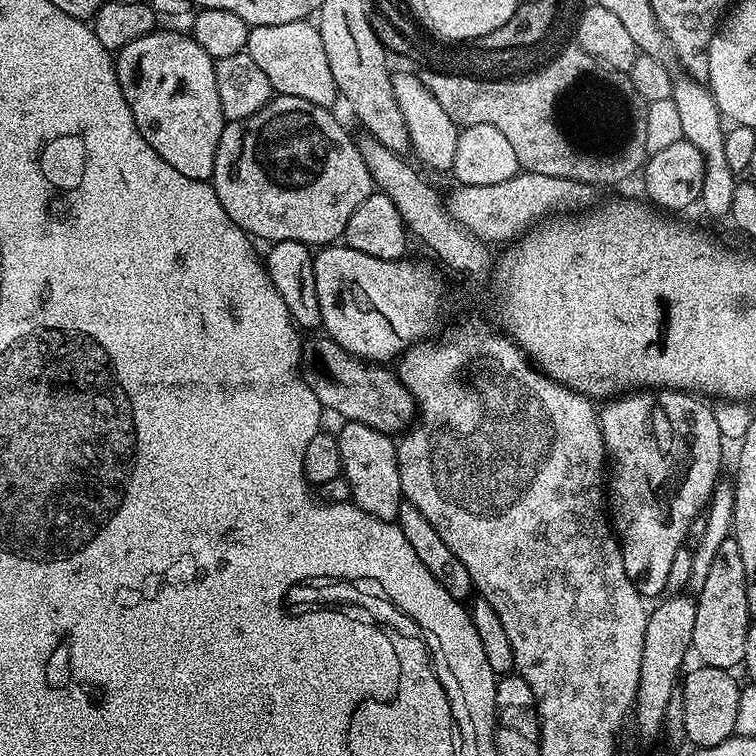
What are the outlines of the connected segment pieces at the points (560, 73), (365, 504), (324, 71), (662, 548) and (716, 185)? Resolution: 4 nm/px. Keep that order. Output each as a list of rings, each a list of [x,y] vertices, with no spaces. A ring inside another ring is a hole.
[[[575,50],[567,51],[567,55],[564,55],[559,63],[552,65],[552,68],[544,72],[544,75],[535,75],[521,83],[501,83],[495,78],[478,80],[482,78],[477,78],[475,75],[457,76],[438,72],[420,72],[419,78],[420,81],[428,87],[430,94],[434,94],[434,98],[438,98],[442,110],[446,110],[446,114],[450,114],[450,118],[460,128],[489,124],[498,130],[502,130],[502,134],[506,134],[506,138],[510,141],[510,146],[514,146],[514,154],[518,158],[518,162],[523,171],[533,172],[534,174],[550,174],[550,178],[570,178],[574,182],[582,182],[583,184],[593,186],[599,186],[599,184],[620,184],[623,180],[630,179],[635,172],[637,175],[637,173],[643,169],[646,163],[646,157],[649,155],[646,150],[646,114],[648,110],[645,100],[638,94],[638,90],[634,90],[632,79],[618,70],[614,72],[604,72],[603,69],[597,68],[592,60],[584,56],[583,52],[577,52]],[[568,80],[572,80],[572,148],[568,148],[568,144],[564,144],[564,140],[556,140],[556,128],[552,128],[552,96],[556,96],[556,92],[560,92],[560,88],[564,88],[564,84],[568,84]]]
[[[344,422],[339,426],[340,432],[335,433],[335,438],[342,458],[340,471],[349,484],[351,503],[366,510],[366,514],[374,514],[374,518],[395,521],[399,506],[405,501],[398,470],[397,441],[389,433],[362,426],[362,422]]]
[[[311,19],[282,22],[281,24],[257,24],[248,29],[248,56],[270,78],[273,93],[294,98],[306,98],[319,108],[331,108],[338,99],[334,74],[330,74],[330,62],[326,58],[326,46],[322,46],[322,34]]]
[[[671,388],[636,390],[631,394],[625,395],[623,398],[609,399],[605,403],[608,405],[605,408],[601,407],[598,412],[600,429],[602,430],[602,438],[604,439],[606,464],[610,469],[610,479],[606,484],[607,491],[610,493],[610,523],[616,533],[617,540],[620,541],[620,553],[622,554],[622,562],[626,566],[626,578],[630,578],[630,582],[634,582],[634,586],[640,592],[641,596],[645,598],[651,598],[651,596],[656,595],[656,597],[659,597],[665,591],[666,581],[670,574],[670,562],[674,562],[676,551],[679,548],[685,547],[690,526],[707,509],[708,502],[712,498],[712,492],[721,479],[720,459],[724,456],[723,446],[725,447],[725,445],[722,443],[722,437],[718,430],[715,411],[711,407],[707,408],[703,402],[705,403],[699,395],[689,394]]]
[[[677,79],[672,85],[672,101],[678,106],[678,115],[682,121],[684,139],[690,141],[704,155],[705,174],[702,178],[702,194],[698,201],[699,207],[704,207],[712,216],[724,216],[730,210],[730,201],[734,199],[734,186],[738,182],[737,173],[730,170],[730,162],[726,162],[726,131],[725,121],[720,115],[716,99],[711,91],[699,79]]]

